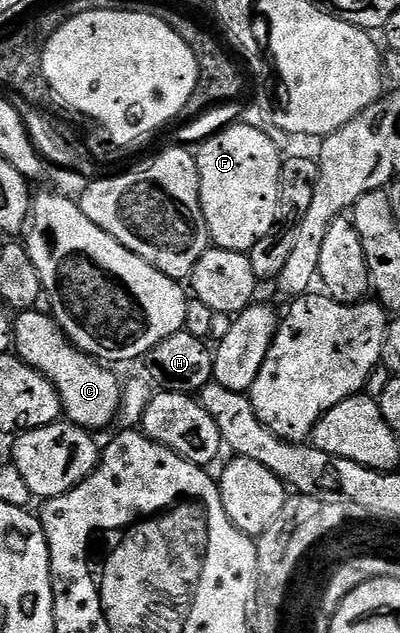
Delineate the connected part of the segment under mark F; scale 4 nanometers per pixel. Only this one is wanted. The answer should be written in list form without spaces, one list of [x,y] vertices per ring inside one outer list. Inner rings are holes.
[[[241,121],[233,127],[212,135],[200,151],[195,152],[198,173],[200,174],[200,204],[206,217],[209,240],[215,246],[231,251],[251,251],[253,245],[262,241],[277,226],[276,219],[280,215],[280,164],[282,155],[274,147],[274,142],[265,133],[251,128]]]

